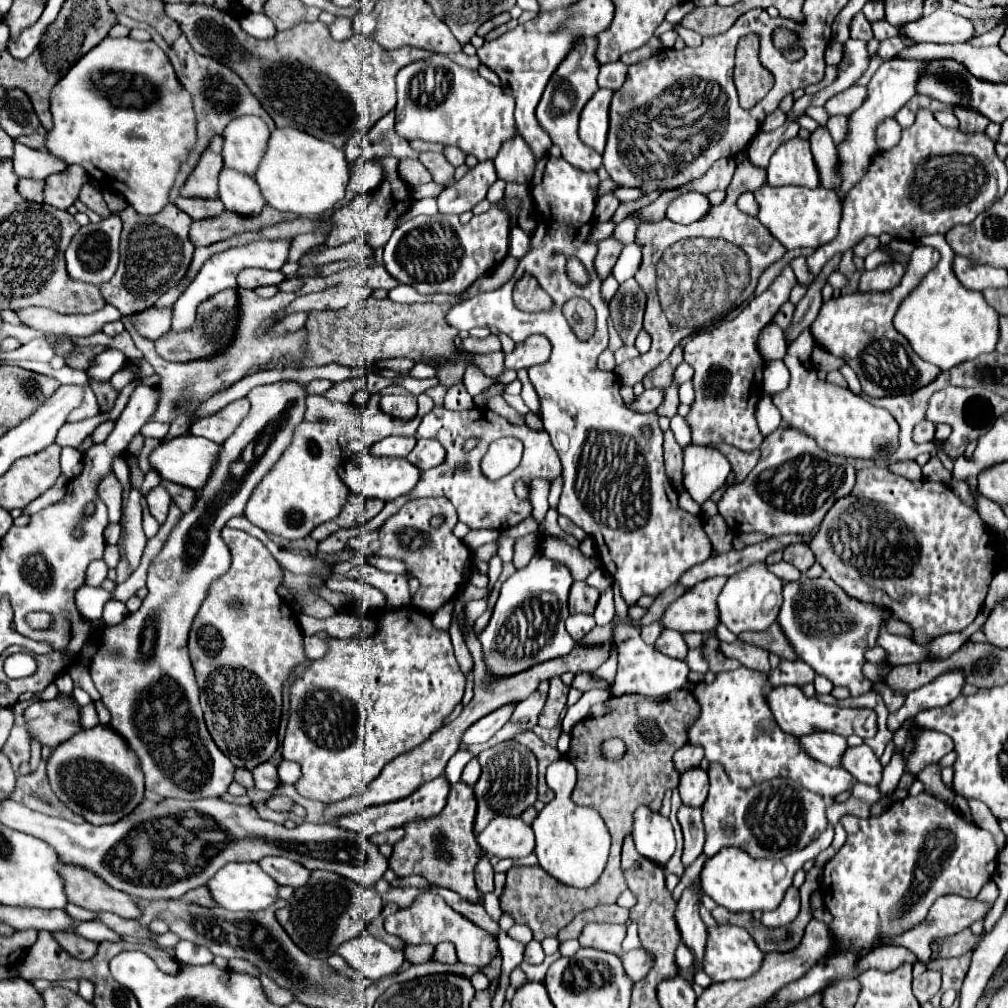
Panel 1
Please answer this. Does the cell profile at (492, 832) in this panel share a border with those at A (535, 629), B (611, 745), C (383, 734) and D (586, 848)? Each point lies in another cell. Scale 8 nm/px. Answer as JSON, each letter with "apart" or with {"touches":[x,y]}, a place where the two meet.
{"A":"apart","B":"apart","C":"apart","D":{"touches":[533,838]}}

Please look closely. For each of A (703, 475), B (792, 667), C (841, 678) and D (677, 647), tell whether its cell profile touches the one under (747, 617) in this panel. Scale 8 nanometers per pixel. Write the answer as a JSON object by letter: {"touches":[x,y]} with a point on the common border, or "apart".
{"A":"apart","B":"apart","C":{"touches":[781,602]},"D":"apart"}

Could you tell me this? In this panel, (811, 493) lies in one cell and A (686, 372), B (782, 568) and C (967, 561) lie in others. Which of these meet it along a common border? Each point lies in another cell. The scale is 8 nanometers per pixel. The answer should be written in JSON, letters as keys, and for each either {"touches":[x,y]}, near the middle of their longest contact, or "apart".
{"A":"apart","B":"apart","C":{"touches":[828,509]}}

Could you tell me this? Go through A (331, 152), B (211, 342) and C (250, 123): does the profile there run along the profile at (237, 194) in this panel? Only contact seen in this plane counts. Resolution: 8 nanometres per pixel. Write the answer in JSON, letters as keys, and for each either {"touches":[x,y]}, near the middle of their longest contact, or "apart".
{"A":{"touches":[259,189]},"B":"apart","C":{"touches":[239,171]}}

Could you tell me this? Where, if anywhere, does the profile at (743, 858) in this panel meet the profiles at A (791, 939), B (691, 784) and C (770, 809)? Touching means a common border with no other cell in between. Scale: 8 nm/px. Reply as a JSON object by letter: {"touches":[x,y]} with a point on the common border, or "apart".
{"A":{"touches":[734,912]},"B":"apart","C":{"touches":[766,857]}}

